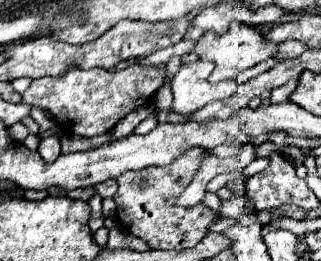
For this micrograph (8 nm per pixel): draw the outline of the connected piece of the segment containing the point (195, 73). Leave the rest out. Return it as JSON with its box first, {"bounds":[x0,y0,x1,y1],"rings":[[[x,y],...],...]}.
{"bounds":[171,61,227,115],"rings":[[[195,61],[177,71],[177,75],[171,81],[171,93],[173,93],[171,109],[175,109],[175,113],[183,113],[183,115],[193,113],[199,107],[205,107],[209,101],[227,97],[227,89],[219,91],[221,83],[217,85],[215,91],[215,85],[207,81],[209,73],[211,73],[211,63],[203,63],[203,61]]]}

